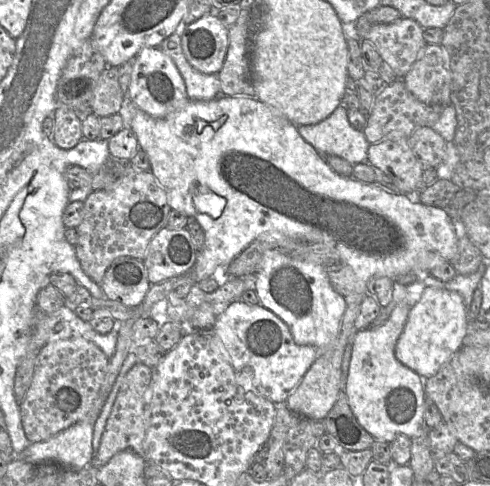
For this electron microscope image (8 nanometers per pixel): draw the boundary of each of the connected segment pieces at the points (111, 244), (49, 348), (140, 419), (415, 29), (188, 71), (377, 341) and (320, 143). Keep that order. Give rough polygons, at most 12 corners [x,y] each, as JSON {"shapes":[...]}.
{"shapes":[[[127,165],[84,202],[76,255],[100,284],[144,260],[171,207],[151,171]],[[81,337],[40,350],[20,404],[31,443],[104,403],[109,360]],[[153,369],[127,373],[92,460],[118,452],[143,458]],[[415,20],[373,24],[364,39],[402,80],[427,45]],[[186,23],[160,46],[176,46],[176,65],[192,101],[211,101],[221,93],[216,74],[204,74],[184,56],[181,40]],[[410,306],[357,331],[349,406],[378,442],[424,426],[422,379],[395,357]],[[342,106],[297,129],[323,156],[368,161],[370,144]]]}

